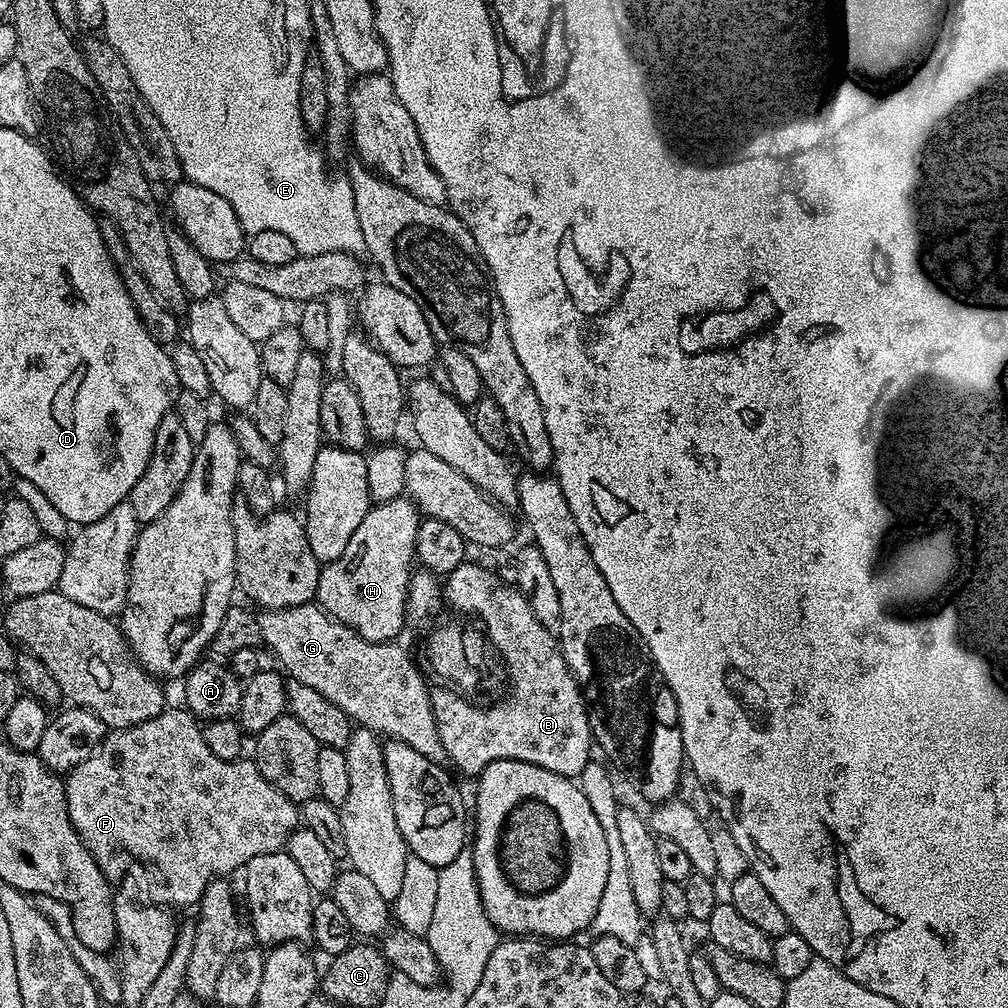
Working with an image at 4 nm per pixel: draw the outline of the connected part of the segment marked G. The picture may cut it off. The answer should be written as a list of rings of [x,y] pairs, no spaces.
[[[311,602],[296,605],[293,608],[261,611],[258,616],[261,641],[280,659],[279,667],[291,679],[302,682],[312,689],[318,690],[334,706],[338,706],[348,715],[348,719],[361,728],[369,728],[384,738],[395,738],[406,742],[418,754],[426,754],[426,758],[437,762],[445,759],[442,738],[438,738],[438,726],[434,722],[432,699],[429,685],[424,685],[418,669],[412,660],[399,648],[399,643],[370,642],[358,636],[353,628],[328,615],[319,604]]]

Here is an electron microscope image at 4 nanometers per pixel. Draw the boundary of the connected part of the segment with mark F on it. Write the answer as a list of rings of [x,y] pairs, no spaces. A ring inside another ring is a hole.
[[[183,707],[171,708],[159,712],[154,718],[133,728],[109,731],[104,741],[98,746],[98,750],[94,750],[94,754],[90,754],[90,758],[86,758],[86,762],[82,762],[77,768],[73,768],[71,772],[67,773],[64,780],[64,793],[70,822],[82,838],[84,845],[90,850],[94,862],[98,862],[98,866],[107,880],[117,882],[116,880],[124,880],[129,876],[133,886],[141,892],[139,895],[147,903],[159,904],[169,910],[177,910],[176,908],[188,908],[191,904],[192,907],[199,905],[206,886],[212,880],[231,877],[231,872],[239,873],[258,854],[281,851],[287,845],[290,834],[295,832],[298,827],[298,808],[290,798],[286,798],[286,794],[274,790],[274,786],[270,786],[270,782],[266,782],[266,778],[262,778],[262,774],[251,759],[223,760],[217,758],[206,747],[204,734],[196,717]]]

